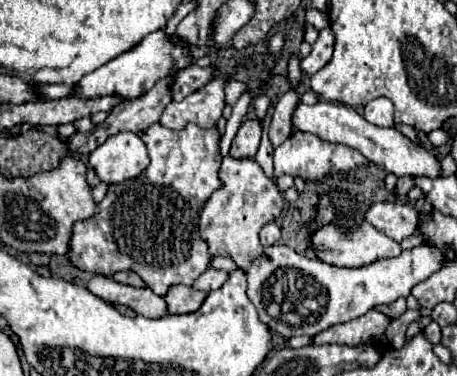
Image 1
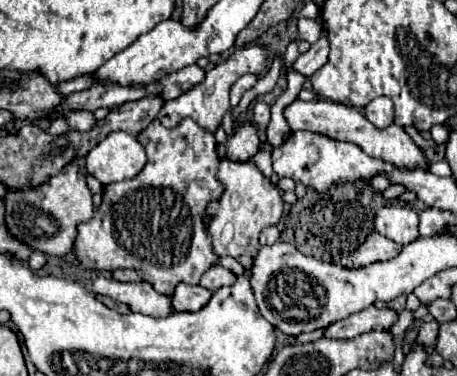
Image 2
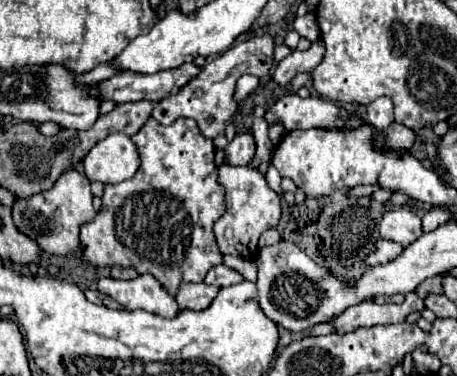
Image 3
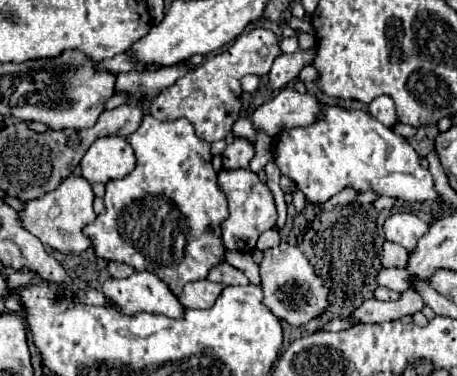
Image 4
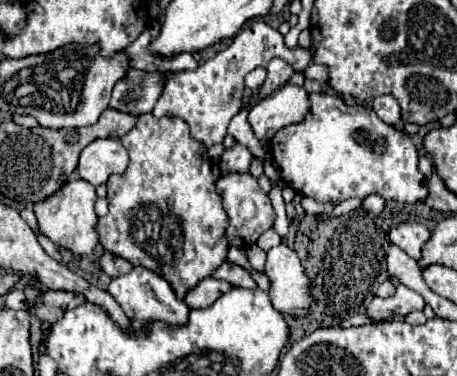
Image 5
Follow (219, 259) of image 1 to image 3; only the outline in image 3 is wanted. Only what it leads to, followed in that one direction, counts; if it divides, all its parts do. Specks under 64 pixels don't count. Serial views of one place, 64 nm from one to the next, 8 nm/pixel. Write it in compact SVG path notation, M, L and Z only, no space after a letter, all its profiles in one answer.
M224 256L224 266L234 268L236 272L240 272L246 280L254 282L256 280L256 262L254 260L244 260L242 256Z

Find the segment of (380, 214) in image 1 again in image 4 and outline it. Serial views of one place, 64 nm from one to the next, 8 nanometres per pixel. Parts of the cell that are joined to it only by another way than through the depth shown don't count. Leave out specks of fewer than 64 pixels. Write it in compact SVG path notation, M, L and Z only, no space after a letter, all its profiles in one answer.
M394 214L384 222L384 236L390 242L404 246L408 252L416 248L416 242L428 232L428 224L414 214Z

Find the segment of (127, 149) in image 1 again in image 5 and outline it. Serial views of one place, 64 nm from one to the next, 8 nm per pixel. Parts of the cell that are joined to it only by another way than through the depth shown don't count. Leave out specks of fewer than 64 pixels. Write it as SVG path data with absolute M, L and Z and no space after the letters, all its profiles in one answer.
M118 138L94 140L80 152L78 174L92 186L106 184L110 174L122 174L128 166L128 152Z

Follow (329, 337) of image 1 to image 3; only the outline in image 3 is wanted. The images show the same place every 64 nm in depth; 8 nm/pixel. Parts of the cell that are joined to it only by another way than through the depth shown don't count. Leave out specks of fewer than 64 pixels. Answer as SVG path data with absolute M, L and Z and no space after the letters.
M416 292L406 294L402 304L376 304L374 300L360 302L346 312L342 312L336 320L336 332L352 332L358 326L376 326L376 324L396 324L404 322L404 318L412 312L420 312L424 302Z

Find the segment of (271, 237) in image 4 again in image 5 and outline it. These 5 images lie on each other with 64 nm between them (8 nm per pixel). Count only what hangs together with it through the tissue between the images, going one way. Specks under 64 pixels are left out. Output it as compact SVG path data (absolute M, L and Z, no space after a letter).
M270 228L270 230L266 230L266 232L264 232L264 234L258 238L258 242L256 242L256 244L258 244L262 250L266 250L266 252L268 252L270 248L278 246L280 242L282 242L282 240L280 240L280 236L278 236L278 234L276 234L276 232Z

